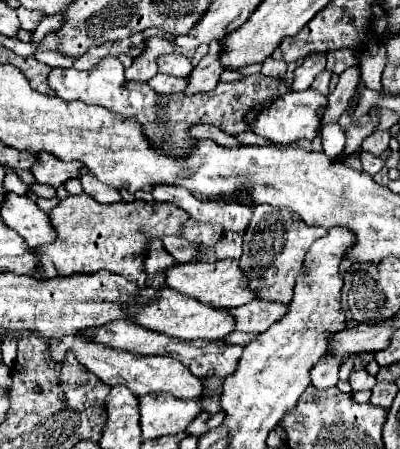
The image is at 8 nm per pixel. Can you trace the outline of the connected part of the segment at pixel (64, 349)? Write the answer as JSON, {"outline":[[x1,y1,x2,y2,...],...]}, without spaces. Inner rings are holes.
{"outline":[[78,335,49,338,47,346,56,362,63,361,66,353,71,350,75,354,75,358,79,362,83,362,83,366,87,366,85,370,89,370,91,374,95,374,101,382,105,382,109,386,121,384,139,396,149,394,149,392,169,392,169,362,157,362,157,358,153,358,153,356,143,356,143,354,133,354,127,350,109,348,103,344,97,344,95,340,88,337]]}

